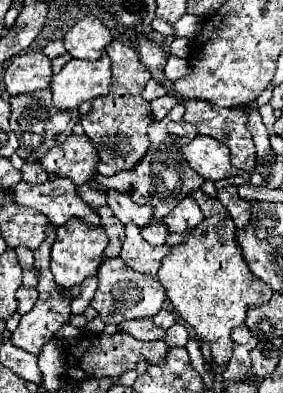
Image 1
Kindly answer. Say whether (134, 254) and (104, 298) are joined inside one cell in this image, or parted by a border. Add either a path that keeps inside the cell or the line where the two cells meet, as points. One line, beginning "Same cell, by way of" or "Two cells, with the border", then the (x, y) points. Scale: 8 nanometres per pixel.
Two cells, with the border (119, 257), (122, 258), (122, 260), (124, 260), (124, 262), (130, 268), (132, 268), (132, 270), (147, 274), (148, 276), (157, 279)

